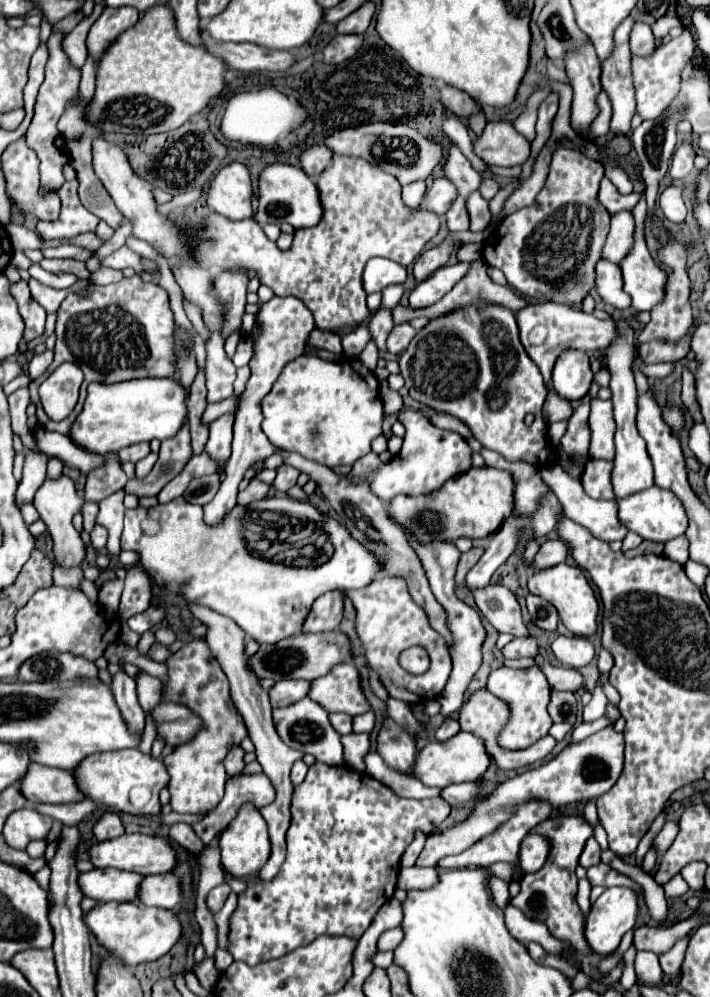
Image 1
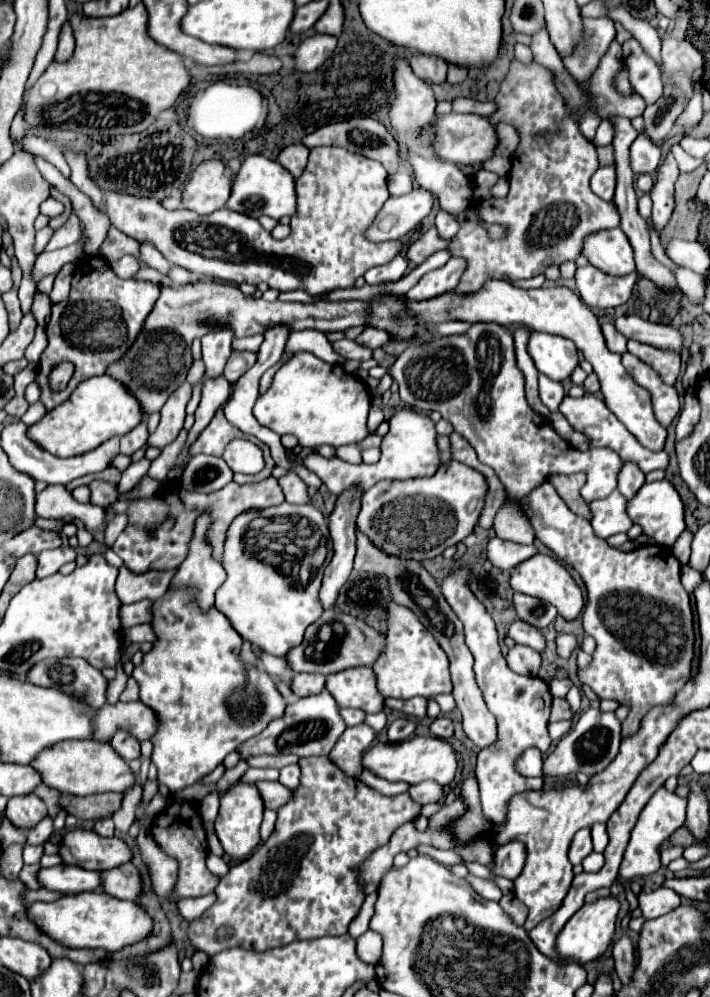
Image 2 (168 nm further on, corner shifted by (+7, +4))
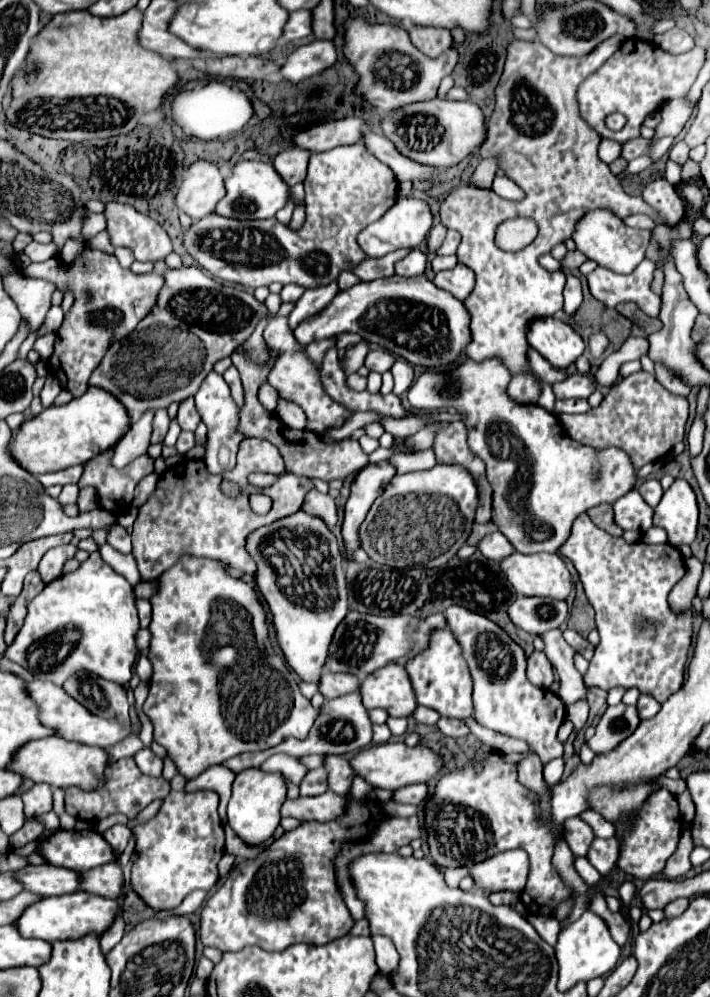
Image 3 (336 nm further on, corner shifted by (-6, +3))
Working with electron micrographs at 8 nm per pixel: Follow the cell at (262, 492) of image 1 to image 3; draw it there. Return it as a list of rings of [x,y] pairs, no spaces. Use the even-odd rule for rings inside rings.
[[[247,438],[237,454],[237,466],[231,472],[225,472],[223,476],[211,474],[203,460],[189,460],[185,458],[173,468],[167,468],[159,482],[155,492],[147,498],[147,502],[139,508],[139,516],[133,524],[133,556],[137,560],[139,572],[143,580],[155,580],[159,574],[163,574],[167,568],[171,568],[179,556],[183,554],[195,554],[205,558],[215,558],[227,562],[231,568],[239,568],[247,574],[257,572],[255,560],[247,554],[245,542],[247,536],[267,524],[273,524],[285,516],[295,514],[307,492],[311,492],[315,486],[309,478],[291,474],[285,468],[285,462],[279,454],[279,450],[259,438]],[[251,472],[263,472],[263,474],[277,474],[277,480],[267,488],[257,488],[249,484],[247,476]],[[221,480],[233,480],[241,486],[239,498],[227,498],[221,494]],[[253,492],[267,494],[273,500],[273,506],[267,514],[259,516],[249,506],[249,496]]]

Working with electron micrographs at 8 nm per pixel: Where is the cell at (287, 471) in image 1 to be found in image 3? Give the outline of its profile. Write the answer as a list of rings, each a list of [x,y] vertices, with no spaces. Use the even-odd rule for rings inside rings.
[[[311,490],[311,494],[307,494],[305,502],[303,502],[303,510],[311,516],[317,516],[321,518],[329,530],[335,528],[337,524],[337,506],[335,506],[335,500],[329,496],[329,494],[321,494],[317,490]]]

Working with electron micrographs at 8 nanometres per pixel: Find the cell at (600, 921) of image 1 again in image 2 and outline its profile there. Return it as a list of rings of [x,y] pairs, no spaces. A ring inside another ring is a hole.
[[[614,895],[596,899],[592,903],[584,903],[564,925],[556,939],[556,949],[562,957],[572,957],[576,963],[588,963],[604,955],[604,951],[610,947],[614,939],[614,929],[616,929],[616,917],[620,911],[620,903]]]

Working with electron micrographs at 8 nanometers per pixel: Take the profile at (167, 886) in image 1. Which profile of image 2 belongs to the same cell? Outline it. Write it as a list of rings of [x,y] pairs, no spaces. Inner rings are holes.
[[[132,863],[104,871],[102,875],[104,875],[104,893],[128,901],[138,901],[142,897],[142,873]]]

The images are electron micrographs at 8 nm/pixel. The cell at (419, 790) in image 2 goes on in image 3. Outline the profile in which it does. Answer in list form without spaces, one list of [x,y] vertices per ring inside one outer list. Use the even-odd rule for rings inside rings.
[[[411,784],[411,786],[403,786],[399,790],[393,792],[393,802],[401,802],[401,804],[421,804],[427,798],[427,786],[425,784]]]

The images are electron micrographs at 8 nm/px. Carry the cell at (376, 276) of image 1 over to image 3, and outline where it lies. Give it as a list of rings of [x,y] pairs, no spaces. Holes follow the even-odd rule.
[[[413,248],[397,266],[395,274],[399,276],[417,276],[425,272],[425,254],[419,248]]]

